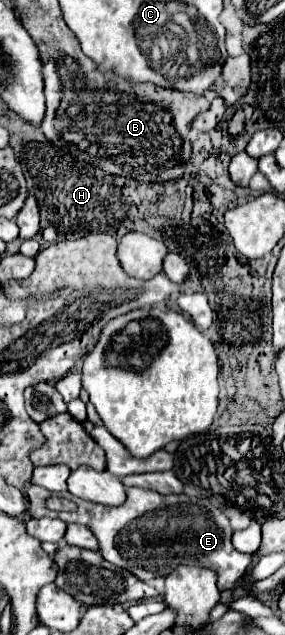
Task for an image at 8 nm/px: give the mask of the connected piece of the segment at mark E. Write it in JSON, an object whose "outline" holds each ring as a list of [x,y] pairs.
{"outline":[[[30,484],[26,488],[30,506],[26,518],[60,518],[64,522],[76,522],[88,526],[100,542],[100,554],[120,566],[130,570],[140,580],[148,582],[156,576],[170,574],[176,566],[200,566],[210,568],[218,574],[218,588],[232,590],[238,580],[252,566],[252,554],[242,554],[232,546],[232,526],[226,514],[216,508],[208,498],[194,498],[186,494],[168,494],[162,496],[144,488],[126,488],[126,502],[118,508],[94,504],[80,500],[70,492],[64,492],[62,498],[68,498],[78,504],[76,512],[52,512],[46,508],[44,500],[52,496],[50,490]]]}

